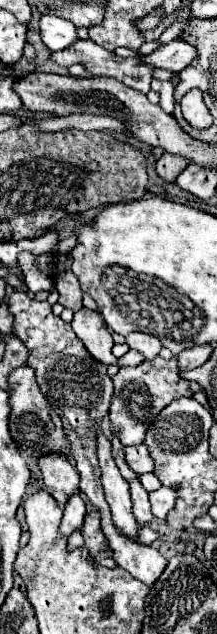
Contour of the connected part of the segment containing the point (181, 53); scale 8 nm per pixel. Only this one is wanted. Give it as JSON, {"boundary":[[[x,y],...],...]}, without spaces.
{"boundary":[[[174,39],[148,55],[146,63],[150,63],[152,67],[170,69],[172,73],[180,73],[182,69],[186,69],[186,65],[190,65],[190,61],[194,61],[194,57],[194,45],[186,45],[186,41],[182,39]]]}

